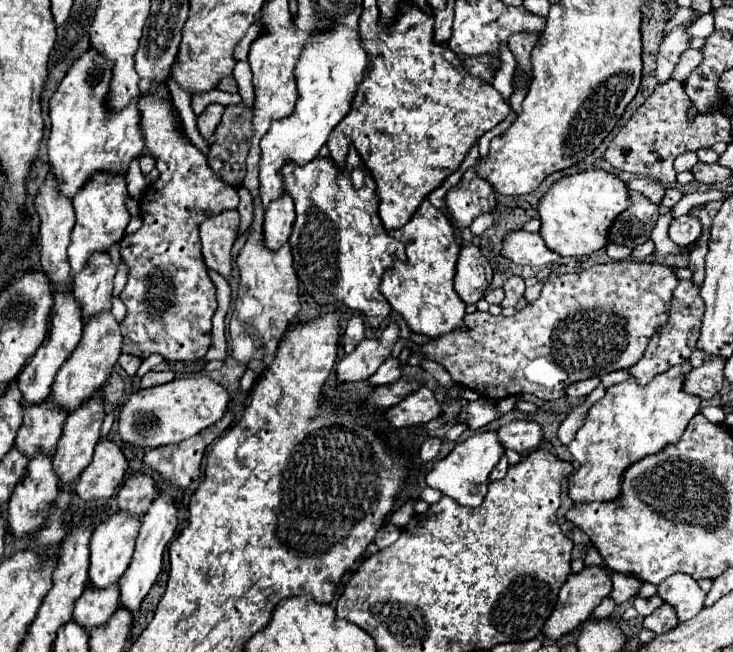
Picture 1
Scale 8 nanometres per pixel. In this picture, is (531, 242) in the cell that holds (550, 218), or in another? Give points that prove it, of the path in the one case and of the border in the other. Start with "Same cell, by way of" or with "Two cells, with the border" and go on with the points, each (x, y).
Two cells, with the border (539, 233), (548, 249), (557, 253), (563, 260)

